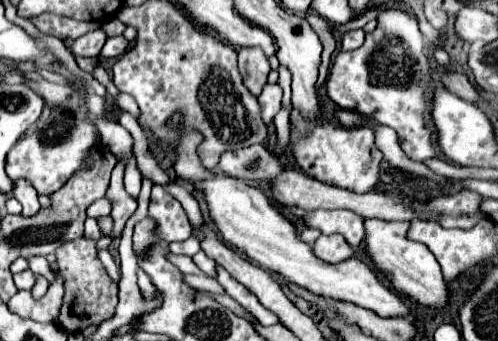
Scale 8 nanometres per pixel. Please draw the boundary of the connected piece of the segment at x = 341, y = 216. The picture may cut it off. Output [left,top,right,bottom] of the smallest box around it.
[304,209,364,249]

